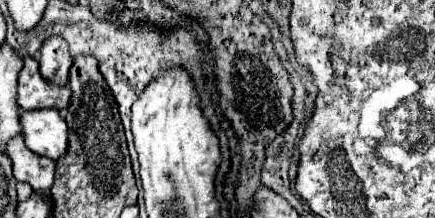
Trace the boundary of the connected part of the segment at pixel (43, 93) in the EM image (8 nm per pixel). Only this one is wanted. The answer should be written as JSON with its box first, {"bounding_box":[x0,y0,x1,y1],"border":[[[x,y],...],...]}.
{"bounding_box":[18,59,70,109],"border":[[[24,59],[24,67],[18,75],[18,103],[20,109],[64,109],[70,99],[68,87],[52,87],[38,71],[34,59]]]}

